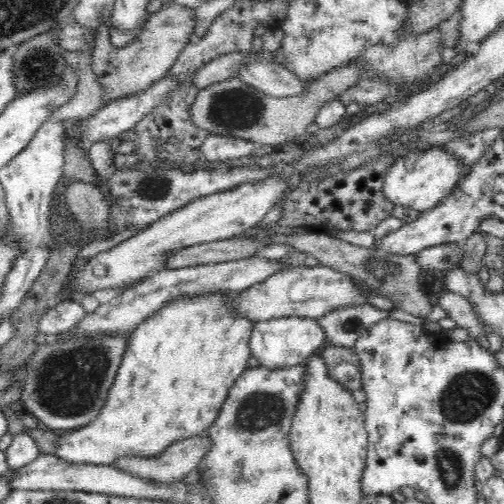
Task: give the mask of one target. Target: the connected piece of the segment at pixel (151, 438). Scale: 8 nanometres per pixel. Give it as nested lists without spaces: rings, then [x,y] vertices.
[[[214,292],[214,294],[204,294],[204,296],[200,297],[178,298],[178,300],[172,300],[169,304],[166,304],[163,308],[158,308],[157,312],[154,312],[152,316],[141,322],[129,335],[126,350],[119,366],[118,376],[116,376],[114,384],[108,391],[106,404],[102,407],[100,414],[86,426],[71,432],[60,433],[54,455],[71,463],[112,465],[114,460],[120,460],[120,458],[126,458],[126,456],[155,456],[160,454],[162,450],[166,450],[166,446],[174,444],[176,440],[203,435],[211,424],[214,424],[214,420],[218,418],[218,412],[220,412],[230,392],[230,387],[249,368],[248,358],[251,356],[249,340],[254,322],[249,318],[244,318],[241,314],[237,314],[231,308],[234,297],[235,295]]]

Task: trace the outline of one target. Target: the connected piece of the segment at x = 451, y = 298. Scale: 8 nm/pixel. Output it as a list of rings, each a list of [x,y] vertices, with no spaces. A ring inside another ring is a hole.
[[[447,290],[441,294],[439,305],[447,312],[448,317],[456,321],[458,327],[466,328],[471,339],[486,336],[470,301],[462,295]]]

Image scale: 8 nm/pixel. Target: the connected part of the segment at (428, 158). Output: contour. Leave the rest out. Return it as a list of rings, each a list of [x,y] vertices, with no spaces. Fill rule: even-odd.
[[[444,146],[418,149],[398,158],[386,173],[383,193],[392,204],[402,204],[419,212],[434,208],[457,186],[462,174],[462,161],[448,153]]]

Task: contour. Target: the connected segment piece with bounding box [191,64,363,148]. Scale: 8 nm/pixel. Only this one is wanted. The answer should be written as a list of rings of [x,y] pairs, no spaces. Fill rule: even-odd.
[[[344,64],[332,68],[328,74],[314,80],[300,96],[273,98],[250,86],[237,77],[212,84],[200,90],[191,107],[192,123],[201,130],[219,136],[230,136],[246,141],[259,142],[274,148],[292,142],[294,138],[306,133],[308,125],[315,122],[320,108],[329,101],[334,101],[342,92],[362,79],[357,64]]]

